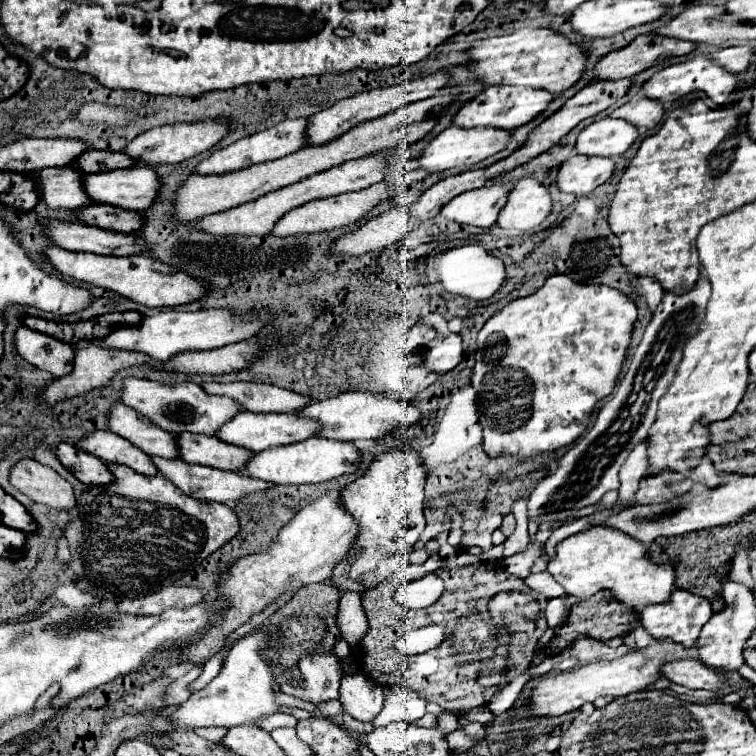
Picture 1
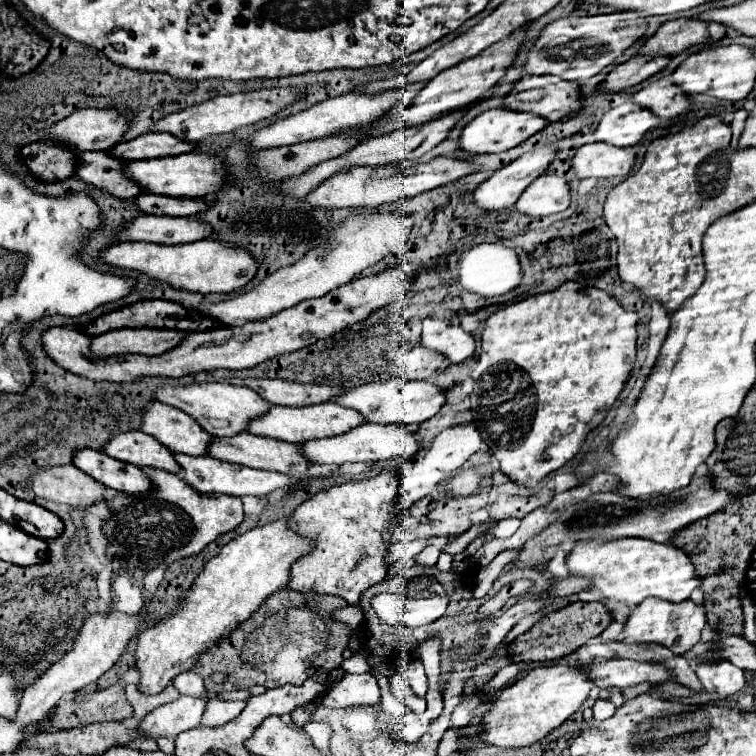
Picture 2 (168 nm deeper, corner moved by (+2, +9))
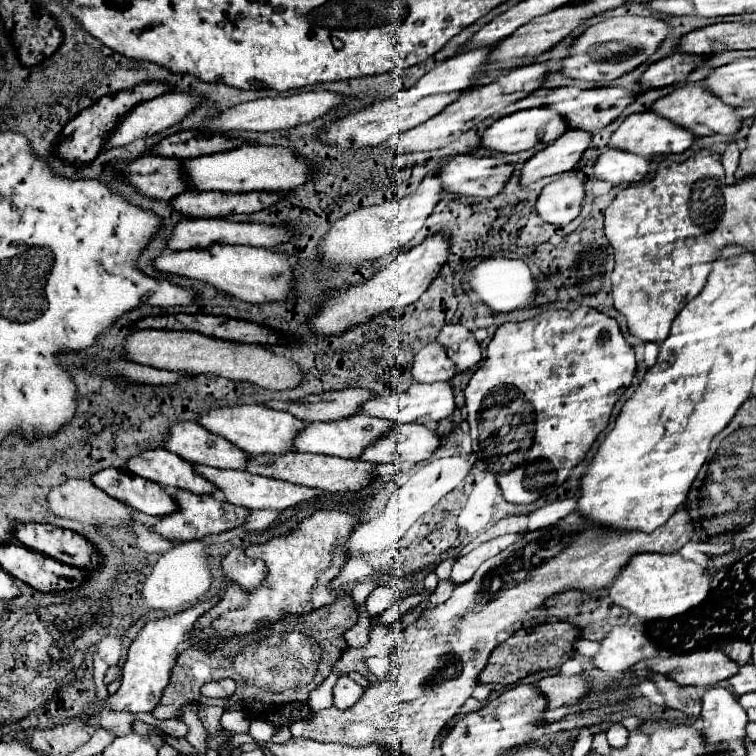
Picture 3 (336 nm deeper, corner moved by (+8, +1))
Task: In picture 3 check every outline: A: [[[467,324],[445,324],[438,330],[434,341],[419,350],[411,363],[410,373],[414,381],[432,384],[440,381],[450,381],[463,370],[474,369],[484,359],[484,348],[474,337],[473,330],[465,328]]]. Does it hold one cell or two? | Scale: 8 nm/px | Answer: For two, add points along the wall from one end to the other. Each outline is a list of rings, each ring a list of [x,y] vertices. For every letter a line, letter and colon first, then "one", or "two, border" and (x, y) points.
A: two, border (434, 341), (444, 348), (449, 360), (458, 371)

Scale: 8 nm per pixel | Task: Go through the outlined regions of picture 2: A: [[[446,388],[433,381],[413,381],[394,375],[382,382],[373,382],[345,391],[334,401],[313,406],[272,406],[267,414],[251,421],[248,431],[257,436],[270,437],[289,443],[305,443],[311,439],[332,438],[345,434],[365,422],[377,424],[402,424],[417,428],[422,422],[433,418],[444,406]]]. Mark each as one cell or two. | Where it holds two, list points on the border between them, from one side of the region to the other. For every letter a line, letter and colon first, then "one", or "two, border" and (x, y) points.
A: two, border (334, 402), (356, 409), (365, 421)

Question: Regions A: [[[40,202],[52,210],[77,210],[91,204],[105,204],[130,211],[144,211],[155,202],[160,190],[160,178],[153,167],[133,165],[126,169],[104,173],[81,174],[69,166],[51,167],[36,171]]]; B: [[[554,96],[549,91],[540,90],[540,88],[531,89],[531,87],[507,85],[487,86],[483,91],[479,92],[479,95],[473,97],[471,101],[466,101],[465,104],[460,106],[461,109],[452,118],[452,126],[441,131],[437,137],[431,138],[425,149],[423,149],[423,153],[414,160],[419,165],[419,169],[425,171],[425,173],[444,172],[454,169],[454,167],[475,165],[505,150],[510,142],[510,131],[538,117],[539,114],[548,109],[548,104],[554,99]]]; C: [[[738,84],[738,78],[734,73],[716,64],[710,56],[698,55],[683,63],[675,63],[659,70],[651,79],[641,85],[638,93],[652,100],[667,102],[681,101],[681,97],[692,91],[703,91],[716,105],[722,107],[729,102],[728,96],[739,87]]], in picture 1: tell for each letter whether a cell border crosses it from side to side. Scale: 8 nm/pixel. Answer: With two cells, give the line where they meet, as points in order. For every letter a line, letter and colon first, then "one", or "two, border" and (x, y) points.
A: two, border (83, 174), (81, 185), (86, 197), (92, 203)
B: two, border (452, 125), (455, 124), (463, 128), (496, 126), (510, 130)
C: one

